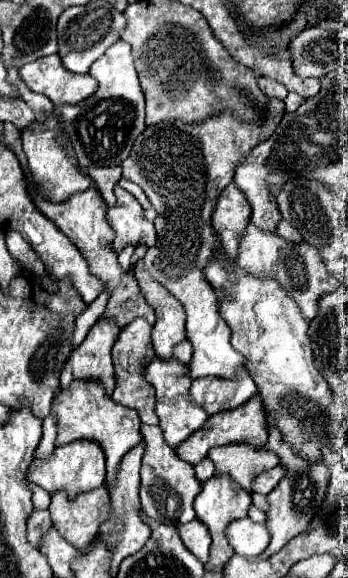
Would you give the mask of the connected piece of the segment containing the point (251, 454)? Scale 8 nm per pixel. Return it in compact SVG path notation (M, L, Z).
M214 447L208 457L216 465L216 475L228 475L244 491L252 493L252 481L278 465L270 451L248 451L248 447Z

